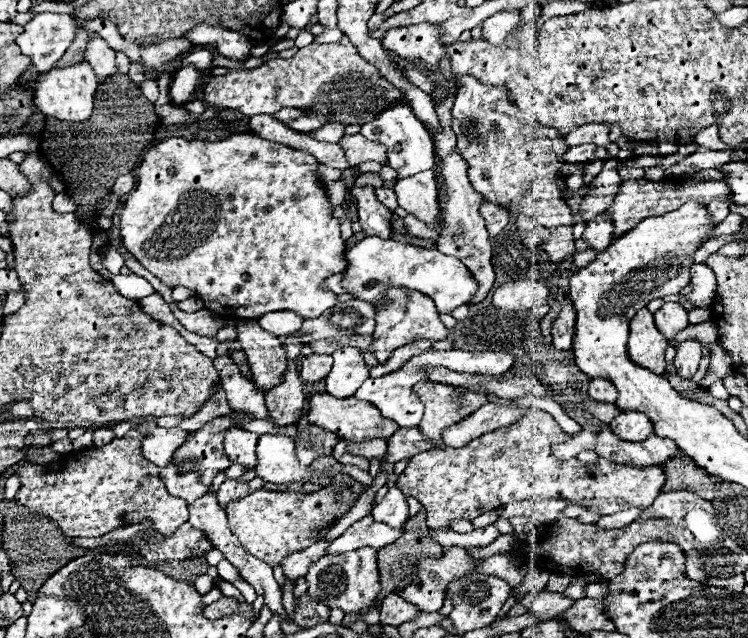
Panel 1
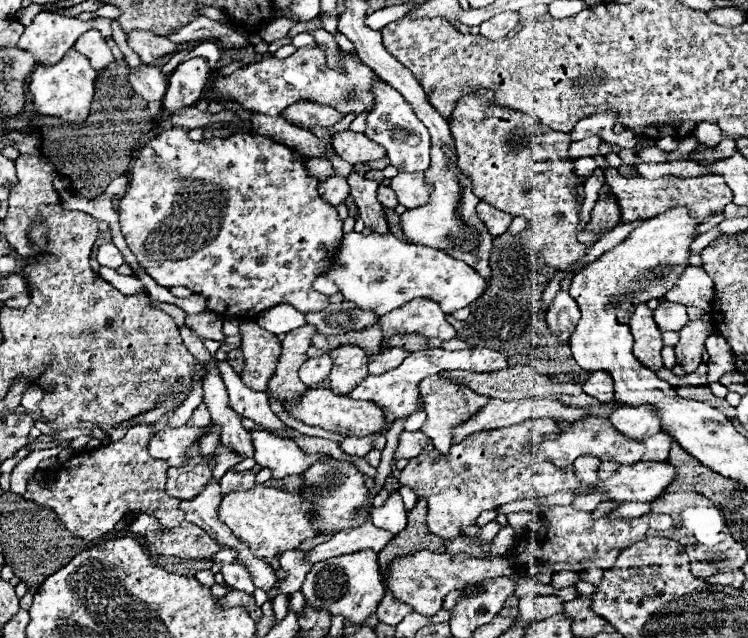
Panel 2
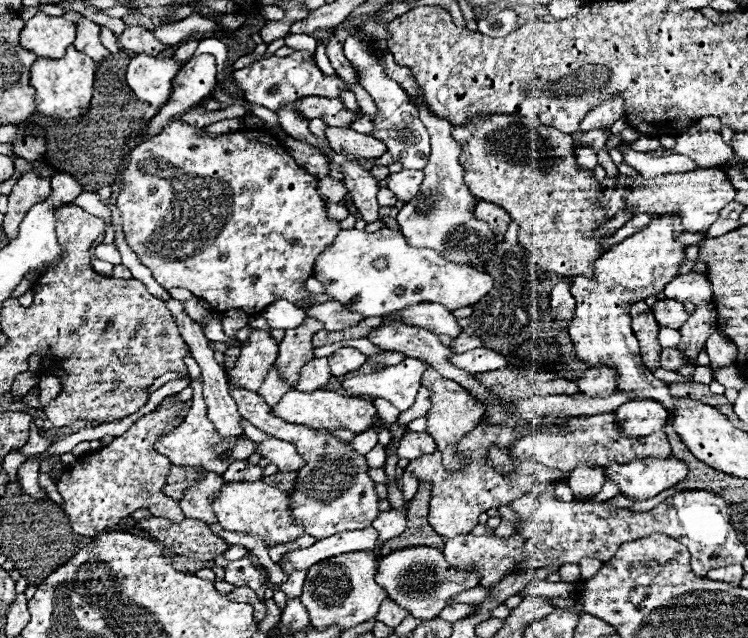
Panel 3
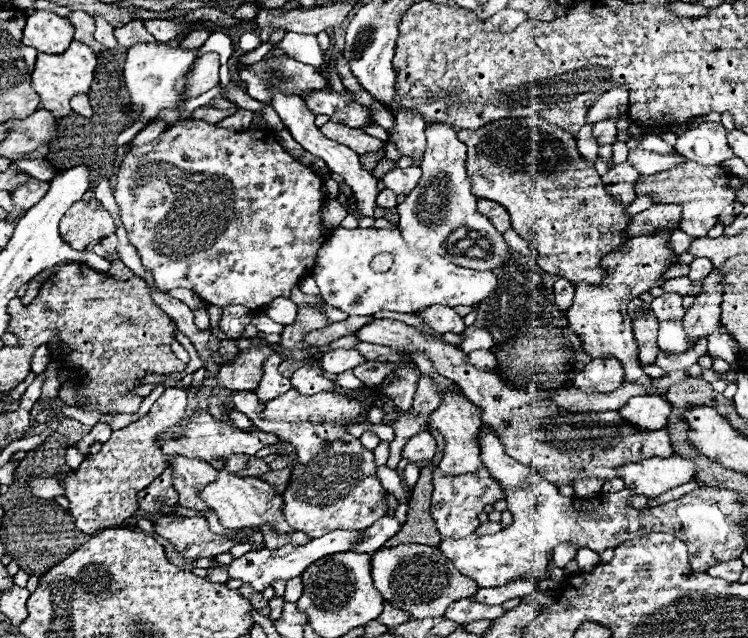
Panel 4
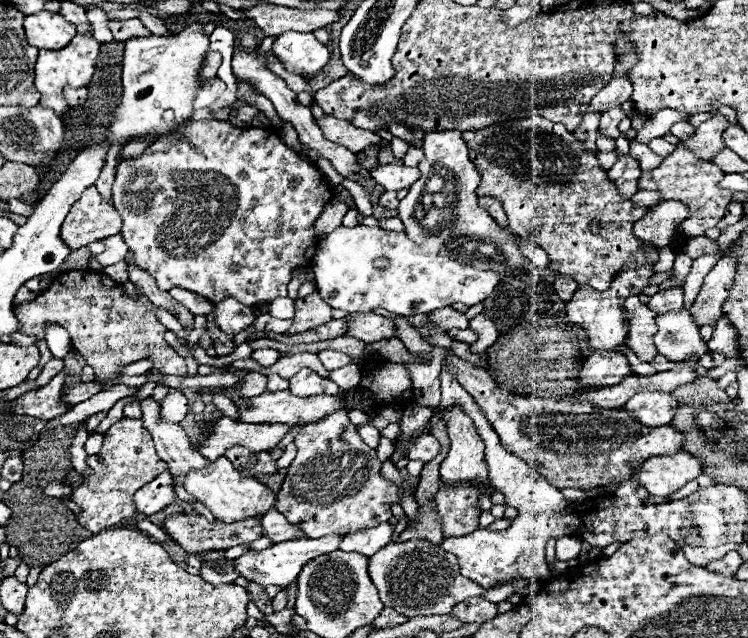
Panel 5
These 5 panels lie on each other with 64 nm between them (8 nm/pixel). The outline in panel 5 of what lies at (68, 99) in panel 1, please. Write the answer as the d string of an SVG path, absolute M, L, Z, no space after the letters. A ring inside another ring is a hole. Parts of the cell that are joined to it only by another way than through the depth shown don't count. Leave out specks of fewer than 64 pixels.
M74 36L72 42L62 48L62 50L40 50L38 62L36 62L36 76L34 76L34 86L36 90L42 94L40 104L46 108L52 108L54 112L58 112L58 116L62 116L68 110L66 98L64 98L64 88L72 86L72 88L82 88L90 84L90 78L94 74L94 66L96 66L96 56L98 56L98 42L94 38L86 38L86 36Z

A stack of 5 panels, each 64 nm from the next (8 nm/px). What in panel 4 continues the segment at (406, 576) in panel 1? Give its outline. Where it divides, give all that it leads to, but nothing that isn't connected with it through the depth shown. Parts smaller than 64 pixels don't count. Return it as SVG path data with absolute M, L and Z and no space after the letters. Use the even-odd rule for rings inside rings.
M430 468L420 472L420 480L416 482L416 488L412 490L410 504L408 504L408 516L402 526L402 530L390 538L384 546L394 548L400 544L416 542L416 544L428 544L428 546L438 546L442 542L442 536L436 532L434 520L428 514L430 512L430 496L432 496L432 480L430 480Z

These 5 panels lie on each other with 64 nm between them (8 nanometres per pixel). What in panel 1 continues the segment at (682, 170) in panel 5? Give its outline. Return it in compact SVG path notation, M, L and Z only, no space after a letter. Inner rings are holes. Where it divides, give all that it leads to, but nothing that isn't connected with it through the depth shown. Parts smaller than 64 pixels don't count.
M644 178L626 180L620 184L620 190L618 190L614 202L604 212L610 214L610 220L614 222L614 236L622 236L630 228L634 228L634 224L638 224L638 220L658 216L664 210L672 212L674 208L680 208L682 204L686 204L690 200L708 204L712 198L728 198L728 188L724 182L698 182L698 184L690 184L690 186L680 186L672 180L660 180L660 182L650 182Z

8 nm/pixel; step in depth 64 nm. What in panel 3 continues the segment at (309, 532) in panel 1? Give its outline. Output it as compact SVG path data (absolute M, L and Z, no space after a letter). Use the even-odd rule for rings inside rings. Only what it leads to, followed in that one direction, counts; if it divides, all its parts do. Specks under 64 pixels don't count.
M262 480L224 484L220 494L214 500L214 512L224 530L254 534L254 536L262 538L268 548L276 546L276 544L294 542L306 534L302 524L294 522L294 516L290 512L290 494L286 494L274 486L268 486Z

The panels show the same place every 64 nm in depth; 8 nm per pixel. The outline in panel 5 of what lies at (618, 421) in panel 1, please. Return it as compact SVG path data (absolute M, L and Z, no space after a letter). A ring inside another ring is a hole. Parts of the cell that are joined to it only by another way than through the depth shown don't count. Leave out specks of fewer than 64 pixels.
M638 392L626 404L626 412L642 424L650 424L650 428L670 424L678 402L668 392Z

